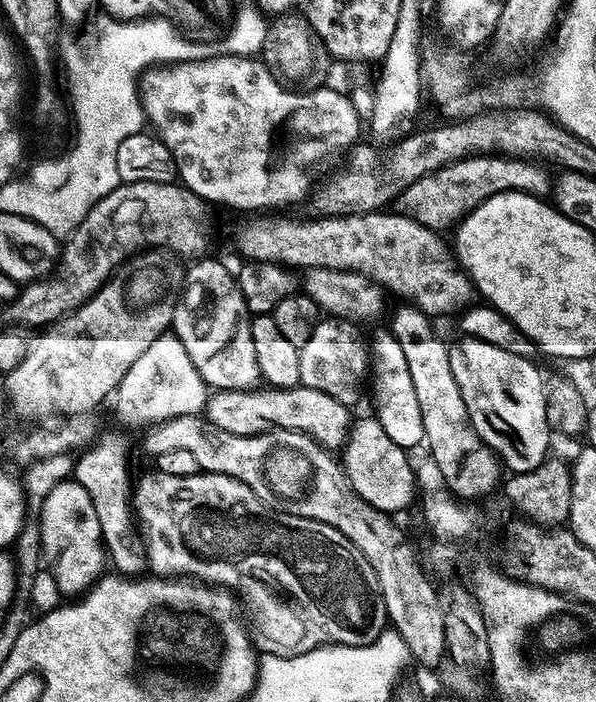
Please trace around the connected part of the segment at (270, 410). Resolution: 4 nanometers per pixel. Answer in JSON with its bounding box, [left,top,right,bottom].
[204,385,352,450]

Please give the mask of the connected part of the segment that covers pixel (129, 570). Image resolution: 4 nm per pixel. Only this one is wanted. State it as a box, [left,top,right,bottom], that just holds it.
[74,450,148,578]

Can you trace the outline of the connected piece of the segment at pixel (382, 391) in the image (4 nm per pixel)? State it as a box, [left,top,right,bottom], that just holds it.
[370,327,425,448]

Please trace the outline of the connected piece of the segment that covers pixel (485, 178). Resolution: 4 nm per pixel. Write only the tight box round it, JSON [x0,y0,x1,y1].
[398,154,554,229]

